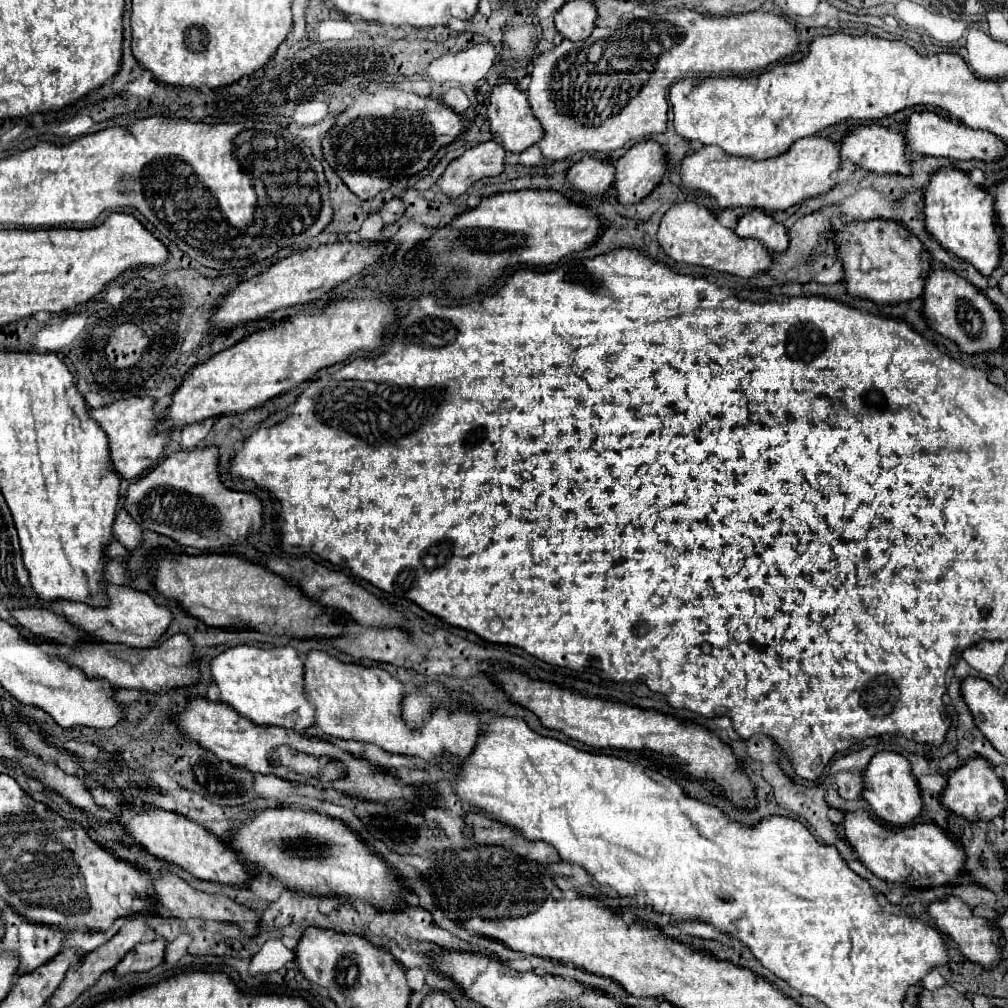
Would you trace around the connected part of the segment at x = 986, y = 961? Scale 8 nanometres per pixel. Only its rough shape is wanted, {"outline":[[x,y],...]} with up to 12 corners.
{"outline":[[955,896],[927,914],[971,962],[993,968],[999,932]]}

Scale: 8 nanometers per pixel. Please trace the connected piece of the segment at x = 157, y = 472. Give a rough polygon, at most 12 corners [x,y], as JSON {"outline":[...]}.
{"outline":[[219,448],[179,450],[125,508],[183,546],[237,546],[263,502],[225,488]]}

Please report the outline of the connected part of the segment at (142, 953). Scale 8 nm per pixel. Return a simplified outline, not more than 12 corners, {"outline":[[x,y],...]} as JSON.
{"outline":[[165,938],[141,942],[115,974],[147,972],[165,958]]}

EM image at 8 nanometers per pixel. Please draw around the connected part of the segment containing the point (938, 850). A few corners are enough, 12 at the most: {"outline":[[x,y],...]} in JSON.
{"outline":[[857,810],[845,838],[881,880],[955,884],[965,850],[937,824],[891,828]]}

